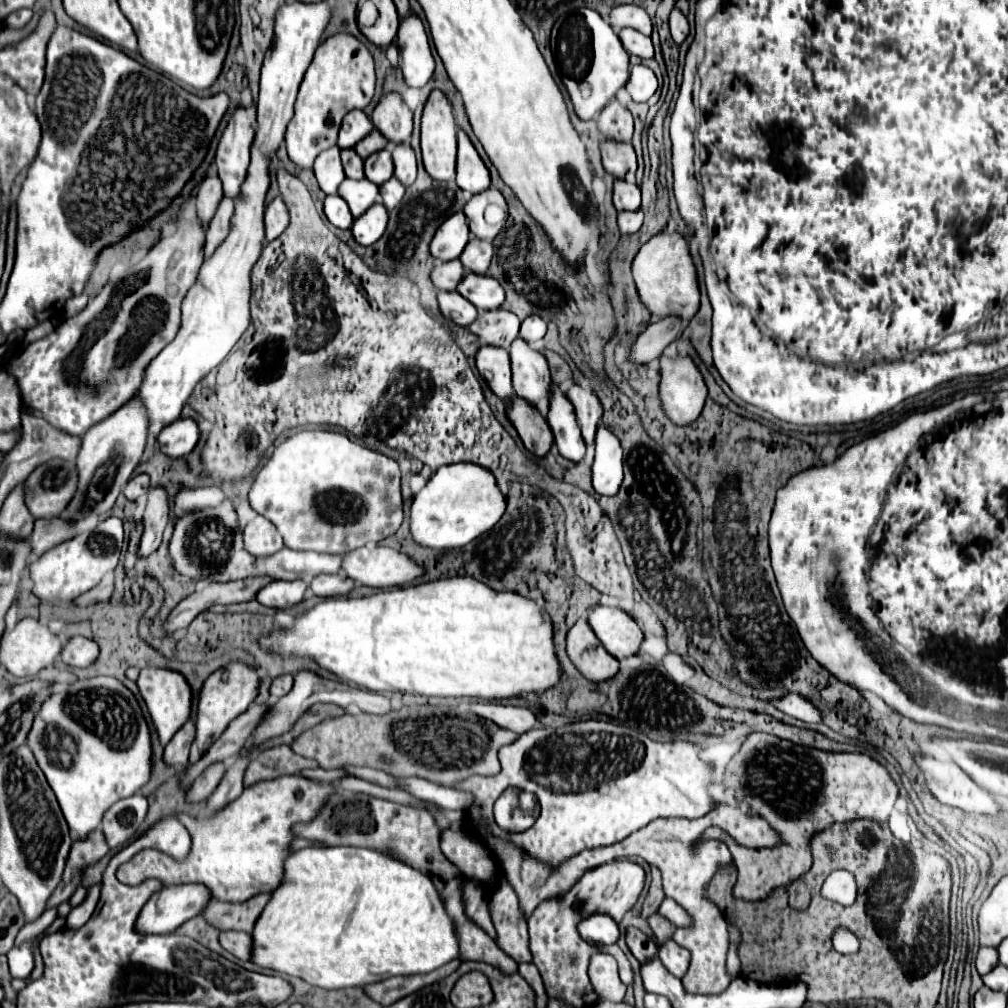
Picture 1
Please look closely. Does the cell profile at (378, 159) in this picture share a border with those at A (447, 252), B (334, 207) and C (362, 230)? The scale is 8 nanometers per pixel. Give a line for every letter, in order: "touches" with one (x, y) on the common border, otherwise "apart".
A: apart
B: apart
C: apart

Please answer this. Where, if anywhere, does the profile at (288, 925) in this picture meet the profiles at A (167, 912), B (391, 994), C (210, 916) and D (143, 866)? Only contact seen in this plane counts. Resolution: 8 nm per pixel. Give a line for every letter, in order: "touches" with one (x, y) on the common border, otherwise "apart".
A: apart
B: touches (420, 973)
C: touches (260, 913)
D: touches (283, 873)

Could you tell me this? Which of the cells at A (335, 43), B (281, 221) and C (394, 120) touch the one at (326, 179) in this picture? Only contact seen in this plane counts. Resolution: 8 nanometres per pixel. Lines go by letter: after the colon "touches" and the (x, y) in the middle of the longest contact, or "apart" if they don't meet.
A: touches (321, 152)
B: apart
C: apart

